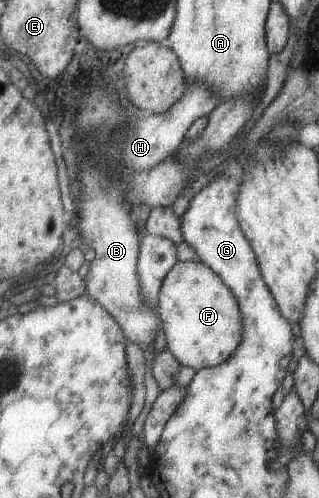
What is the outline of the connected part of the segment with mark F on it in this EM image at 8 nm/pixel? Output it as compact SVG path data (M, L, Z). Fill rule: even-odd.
M177 261L163 278L156 303L168 352L175 361L194 372L226 362L239 347L242 317L231 290L215 272L198 261Z

